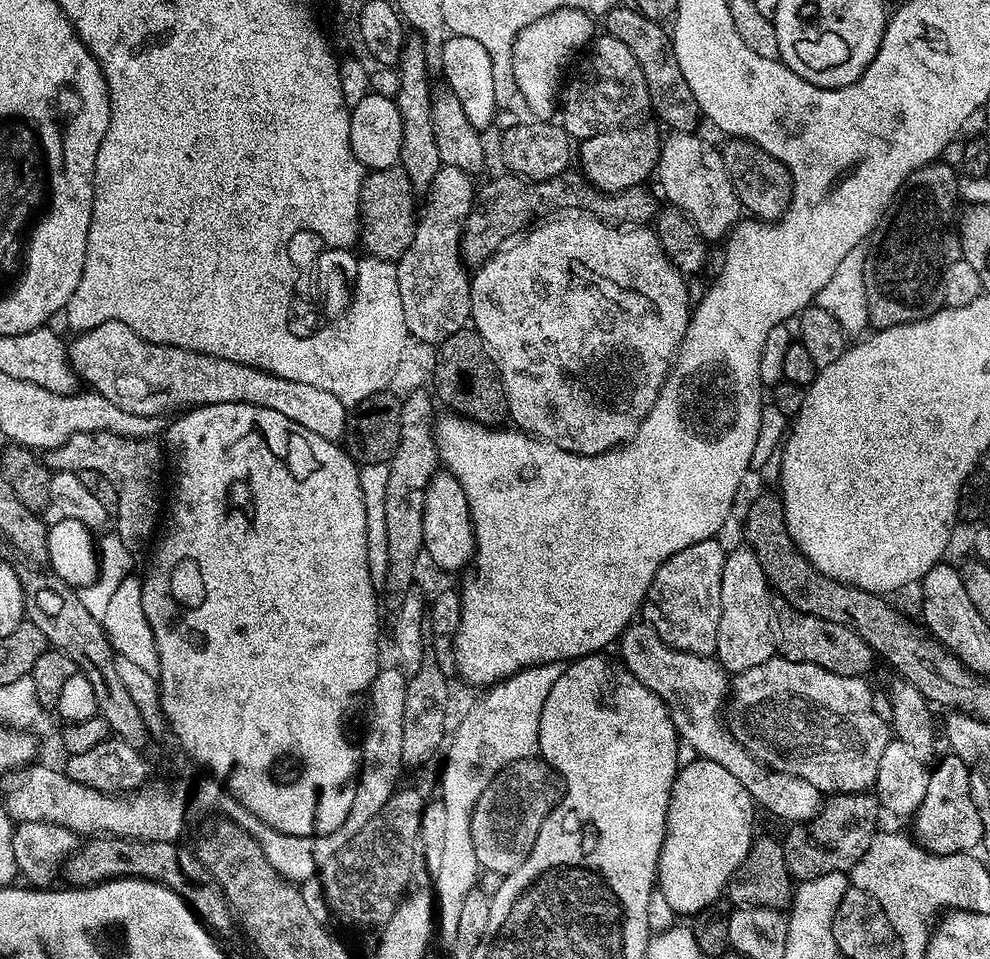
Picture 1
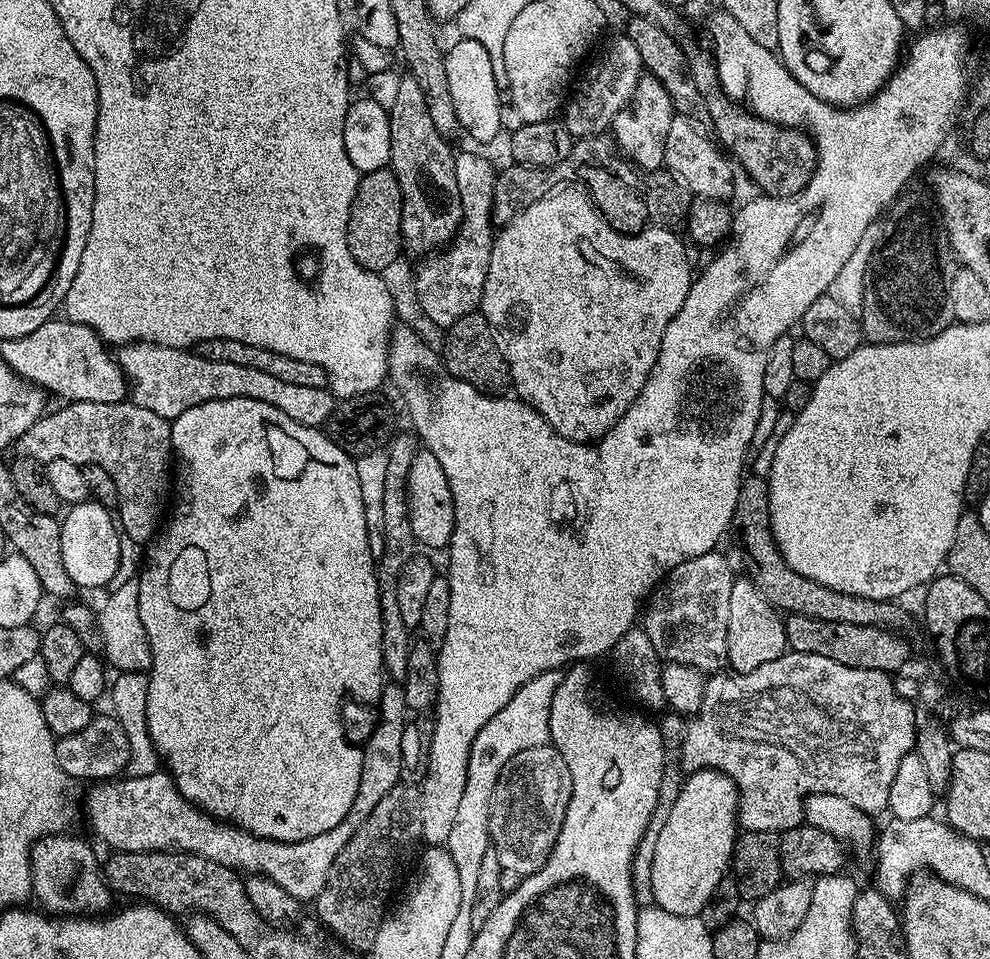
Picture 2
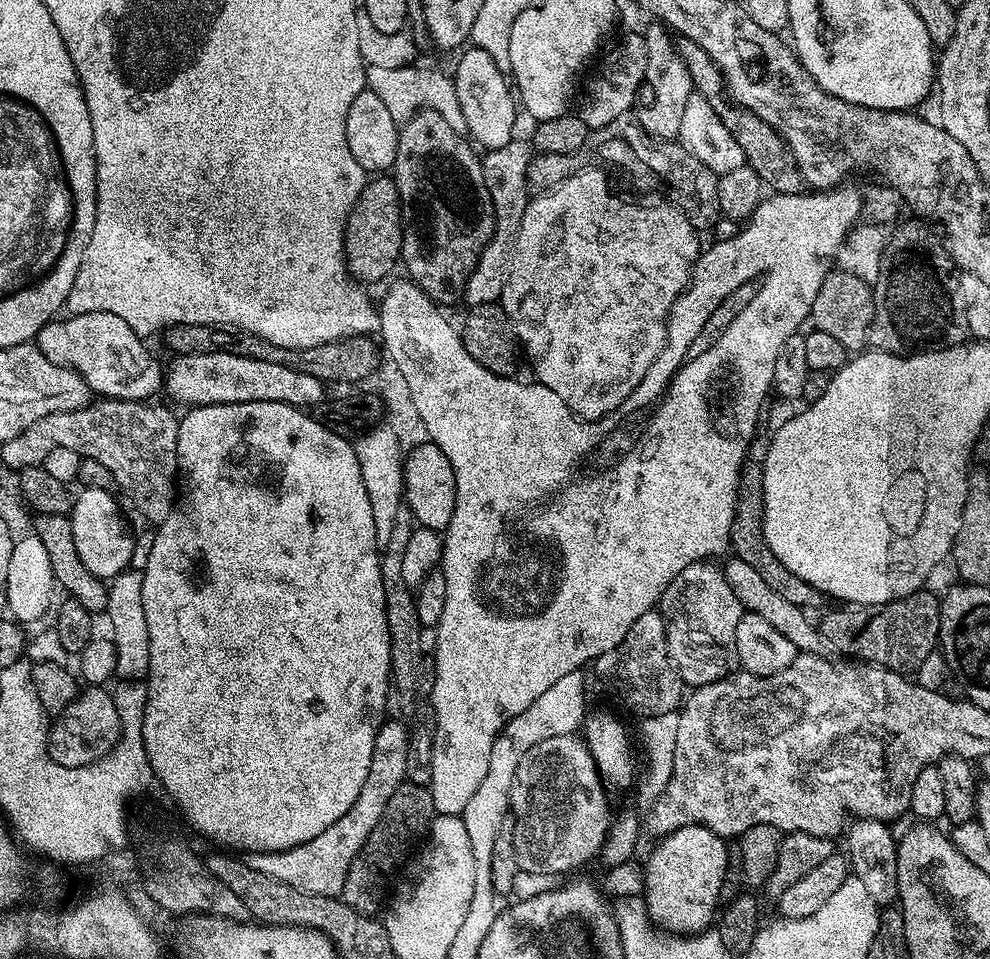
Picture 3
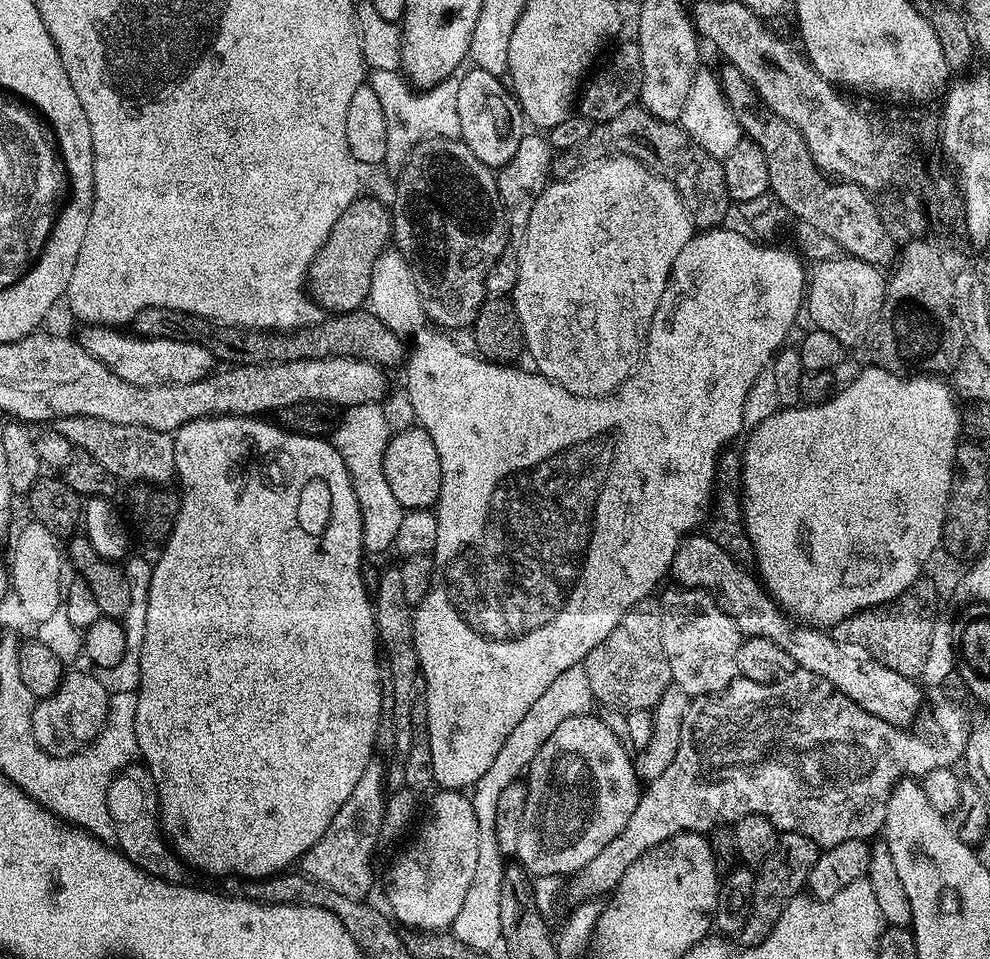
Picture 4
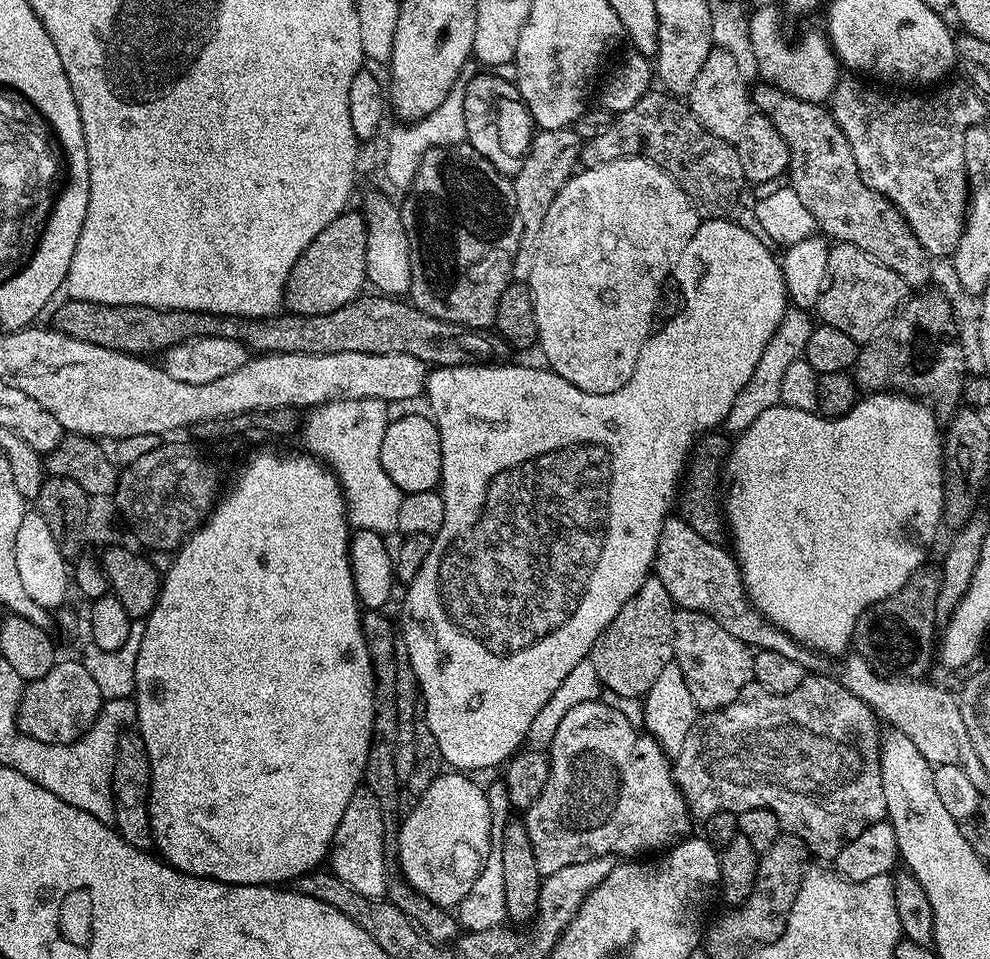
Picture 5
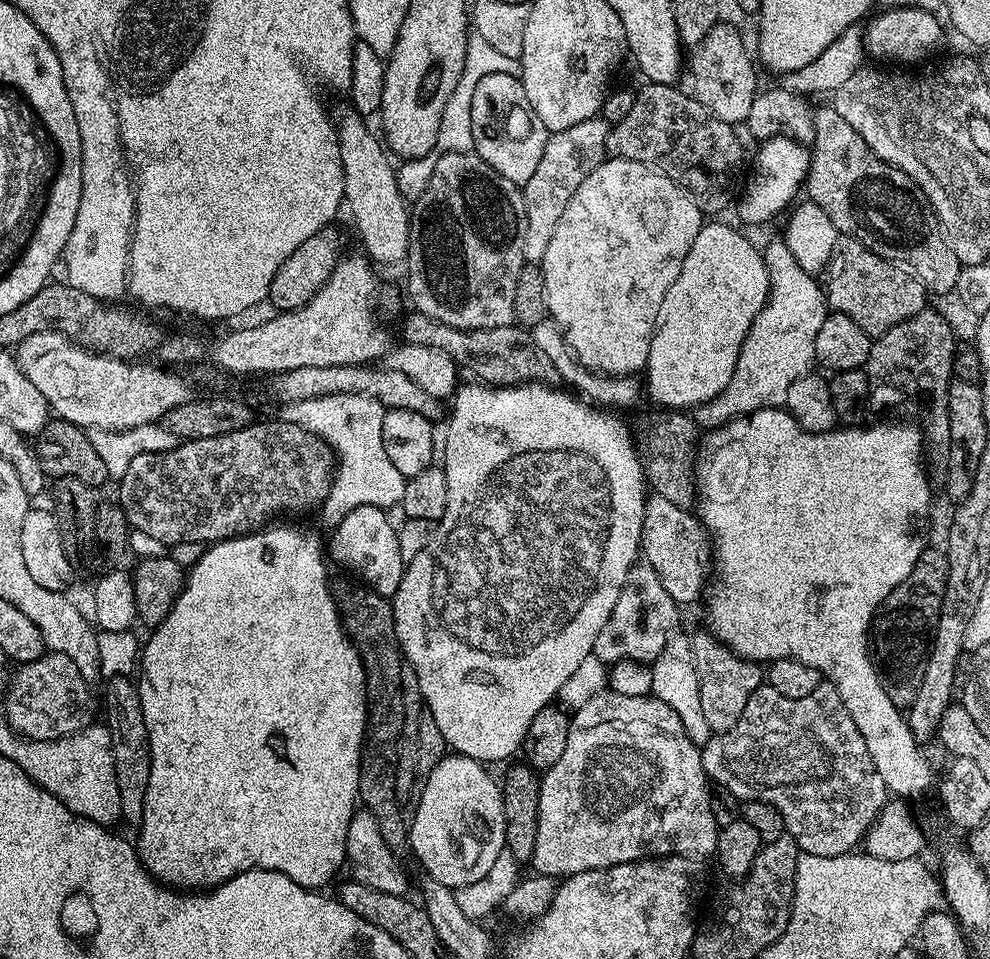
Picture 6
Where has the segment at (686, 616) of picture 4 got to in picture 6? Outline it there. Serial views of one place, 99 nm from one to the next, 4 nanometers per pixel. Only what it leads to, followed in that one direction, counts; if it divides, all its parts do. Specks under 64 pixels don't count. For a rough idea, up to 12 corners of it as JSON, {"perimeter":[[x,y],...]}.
{"perimeter":[[707,630],[691,633],[702,718],[713,733],[742,718],[765,683],[757,661]]}

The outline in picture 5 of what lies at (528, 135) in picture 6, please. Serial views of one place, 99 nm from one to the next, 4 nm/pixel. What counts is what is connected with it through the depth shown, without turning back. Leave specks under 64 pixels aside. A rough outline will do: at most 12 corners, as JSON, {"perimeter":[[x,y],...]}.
{"perimeter":[[511,79],[468,80],[467,143],[503,176],[522,170],[532,115]]}

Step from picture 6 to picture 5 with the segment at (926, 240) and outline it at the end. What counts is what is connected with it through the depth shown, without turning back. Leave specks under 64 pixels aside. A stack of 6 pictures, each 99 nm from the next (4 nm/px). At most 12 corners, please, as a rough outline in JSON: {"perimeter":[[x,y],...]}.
{"perimeter":[[763,82],[755,111],[788,143],[787,183],[833,241],[913,289],[933,257],[866,186],[823,103]]}

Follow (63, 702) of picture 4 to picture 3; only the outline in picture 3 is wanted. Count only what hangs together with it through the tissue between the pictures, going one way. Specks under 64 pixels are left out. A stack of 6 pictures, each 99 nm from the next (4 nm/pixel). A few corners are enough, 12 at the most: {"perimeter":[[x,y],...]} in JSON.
{"perimeter":[[88,686],[51,721],[47,756],[77,768],[120,740],[118,706]]}

